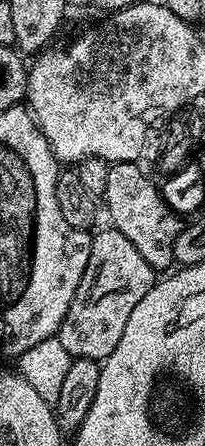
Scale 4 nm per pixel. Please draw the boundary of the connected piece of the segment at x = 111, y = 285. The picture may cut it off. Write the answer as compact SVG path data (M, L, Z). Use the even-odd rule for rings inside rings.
M106 229L94 231L85 276L81 276L73 304L69 304L69 312L65 312L65 320L61 320L59 325L57 337L72 359L88 358L102 363L103 359L108 358L121 341L133 308L141 304L145 292L149 292L157 281L157 272L145 264L145 259L137 248L133 248L132 242L126 236L121 236L119 230Z

